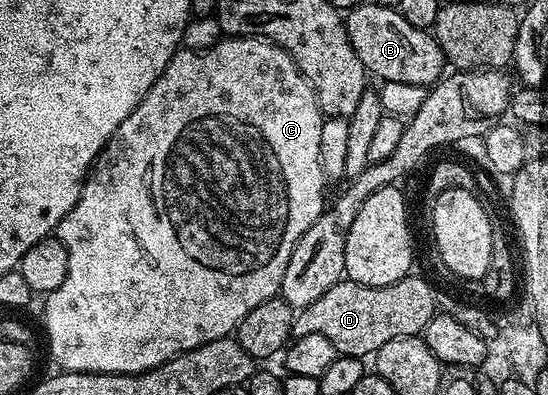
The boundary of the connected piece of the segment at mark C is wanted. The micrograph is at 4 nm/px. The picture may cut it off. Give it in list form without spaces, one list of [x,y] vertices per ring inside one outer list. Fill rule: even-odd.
[[[227,35],[222,39],[224,41],[217,42],[212,49],[207,49],[204,53],[183,47],[171,56],[171,61],[165,67],[165,71],[157,79],[157,83],[153,83],[153,87],[147,92],[145,99],[141,99],[141,103],[132,111],[129,119],[125,119],[125,123],[121,123],[121,127],[117,127],[117,131],[113,131],[113,135],[107,140],[105,147],[96,157],[94,165],[91,166],[91,171],[87,174],[86,181],[83,182],[83,190],[77,203],[61,219],[57,236],[69,255],[69,271],[65,271],[65,283],[61,283],[61,287],[57,287],[53,292],[46,294],[44,301],[47,302],[43,305],[43,325],[47,328],[47,345],[51,348],[51,353],[55,356],[60,370],[72,373],[144,373],[146,369],[155,369],[166,361],[172,361],[181,353],[188,353],[205,343],[213,343],[222,337],[232,336],[236,327],[241,323],[241,319],[245,319],[245,315],[249,315],[249,311],[253,311],[253,307],[265,303],[270,297],[280,296],[285,267],[289,263],[289,255],[293,255],[293,247],[301,239],[301,235],[305,235],[305,231],[309,231],[309,227],[313,227],[315,220],[323,213],[325,208],[325,200],[323,201],[325,176],[321,163],[320,144],[321,129],[325,118],[323,112],[319,110],[315,93],[311,90],[311,84],[303,78],[302,73],[295,65],[295,60],[274,41],[268,41],[258,35]]]

